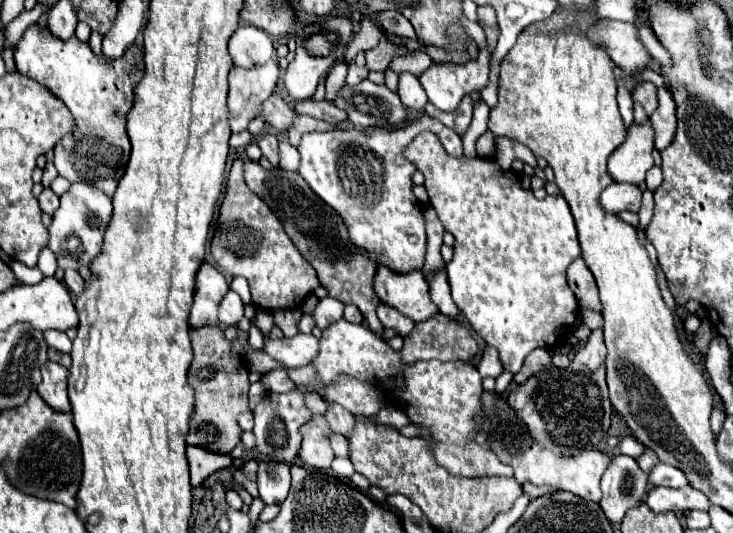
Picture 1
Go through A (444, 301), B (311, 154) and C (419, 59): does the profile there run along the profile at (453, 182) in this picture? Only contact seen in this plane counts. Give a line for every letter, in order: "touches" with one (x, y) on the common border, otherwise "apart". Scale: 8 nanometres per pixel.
A: touches (450, 293)
B: touches (441, 144)
C: apart

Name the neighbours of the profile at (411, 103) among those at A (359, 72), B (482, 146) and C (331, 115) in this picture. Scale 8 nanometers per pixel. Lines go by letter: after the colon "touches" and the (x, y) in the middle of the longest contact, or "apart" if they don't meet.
A: apart
B: apart
C: apart

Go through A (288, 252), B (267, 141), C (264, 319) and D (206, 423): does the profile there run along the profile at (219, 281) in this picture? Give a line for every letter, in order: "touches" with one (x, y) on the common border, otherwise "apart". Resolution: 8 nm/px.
A: touches (222, 271)
B: apart
C: apart
D: touches (204, 324)

